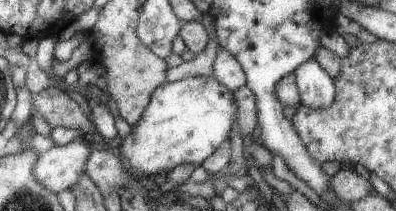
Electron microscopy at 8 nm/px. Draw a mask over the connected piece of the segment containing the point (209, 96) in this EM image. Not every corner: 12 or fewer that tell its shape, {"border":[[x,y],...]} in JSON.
{"border":[[212,77],[163,83],[119,145],[152,178],[200,166],[236,120]]}

